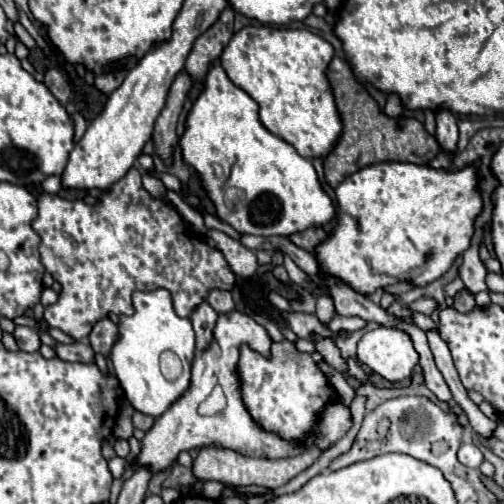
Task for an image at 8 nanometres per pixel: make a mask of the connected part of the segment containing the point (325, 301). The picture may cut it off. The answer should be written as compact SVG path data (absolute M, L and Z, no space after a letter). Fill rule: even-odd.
M316 293L318 297L318 303L316 303L316 317L320 321L330 321L336 311L334 311L334 303L332 303L332 297L330 295L322 295L322 293Z

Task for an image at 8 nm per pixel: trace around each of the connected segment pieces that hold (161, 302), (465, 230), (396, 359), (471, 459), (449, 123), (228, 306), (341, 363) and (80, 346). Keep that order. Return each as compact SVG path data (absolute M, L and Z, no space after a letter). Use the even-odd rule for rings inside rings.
M168 289L136 291L132 295L132 307L132 315L118 315L118 339L110 351L112 369L120 379L120 385L132 407L144 415L160 417L180 397L180 391L188 387L188 371L194 359L192 321L188 317L176 315ZM166 349L174 351L184 365L182 375L174 383L166 381L158 367L158 357Z
M474 161L458 171L434 169L416 163L374 163L354 175L346 177L336 187L336 199L340 205L340 219L330 237L316 247L316 259L320 273L340 277L352 289L362 295L376 291L378 287L408 281L414 287L426 287L450 271L458 255L462 255L472 241L474 221L482 213L482 195L478 191L480 161Z
M376 327L358 341L358 359L388 381L402 381L412 375L420 355L408 333L396 327Z
M462 443L460 451L458 451L458 459L460 459L460 463L464 463L470 469L478 469L484 461L484 455L474 443Z
M450 109L436 111L436 139L444 151L456 151L458 127L456 127L456 117Z
M212 289L206 297L208 303L212 303L212 307L218 311L218 313L228 313L228 311L234 311L234 299L232 299L232 293L230 291L224 291L224 289Z
M312 335L312 343L318 349L318 353L324 357L324 361L334 367L338 373L346 373L348 371L348 363L342 357L336 341L332 337L320 337L320 335Z
M86 341L56 343L54 351L64 361L80 361L80 363L92 363L94 361L94 351Z

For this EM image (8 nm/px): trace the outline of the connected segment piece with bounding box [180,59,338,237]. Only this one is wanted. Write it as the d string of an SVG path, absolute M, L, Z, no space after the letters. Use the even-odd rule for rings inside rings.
M214 59L204 77L206 89L194 103L186 119L186 131L180 139L184 161L196 169L204 181L204 189L212 203L216 205L218 217L230 223L236 231L248 235L282 235L290 237L308 227L322 227L338 217L332 197L324 191L318 173L310 159L298 155L298 151L284 139L272 135L258 117L258 103L242 89L238 89L226 75L220 65L220 59Z

